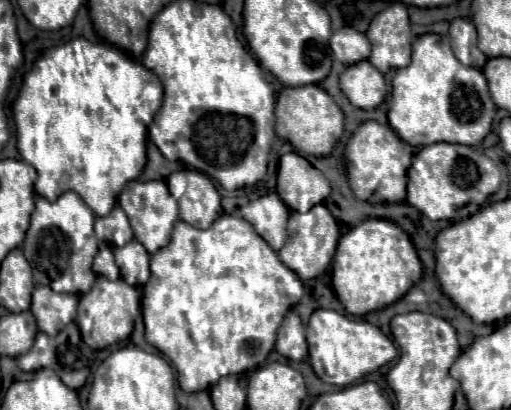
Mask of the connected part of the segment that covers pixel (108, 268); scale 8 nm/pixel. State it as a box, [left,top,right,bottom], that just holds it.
[92,246,120,280]

